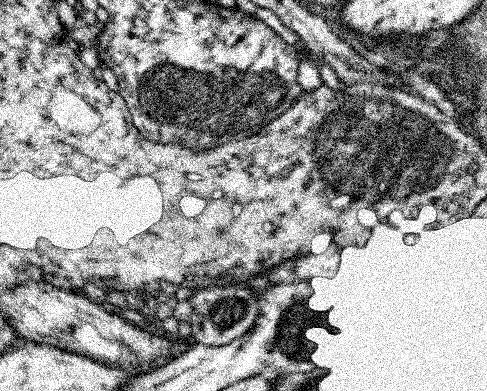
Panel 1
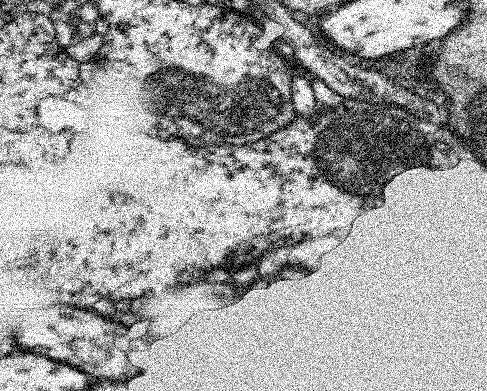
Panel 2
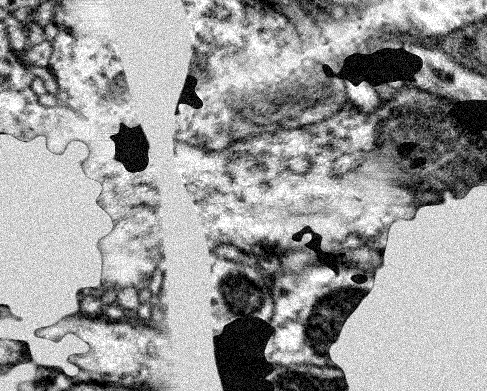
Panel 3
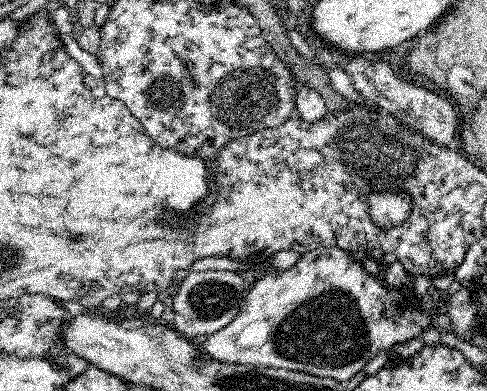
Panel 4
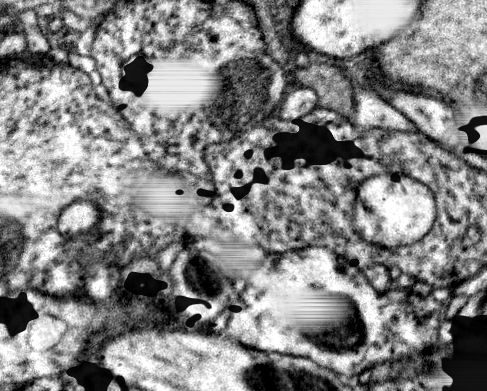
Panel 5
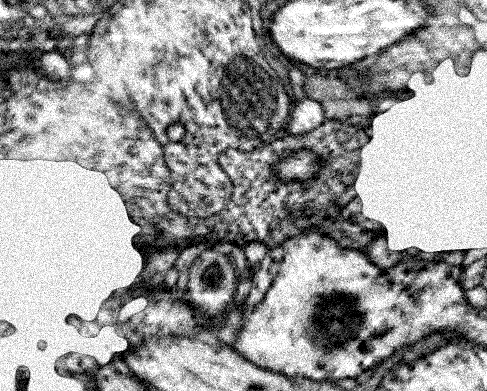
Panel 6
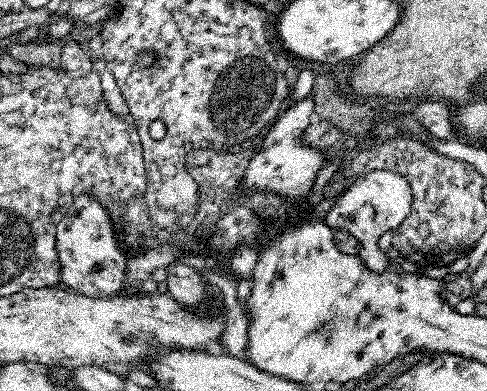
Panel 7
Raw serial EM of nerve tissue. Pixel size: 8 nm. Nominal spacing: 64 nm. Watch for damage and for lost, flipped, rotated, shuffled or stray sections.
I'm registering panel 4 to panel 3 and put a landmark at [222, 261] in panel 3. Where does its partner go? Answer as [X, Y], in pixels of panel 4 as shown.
[199, 276]

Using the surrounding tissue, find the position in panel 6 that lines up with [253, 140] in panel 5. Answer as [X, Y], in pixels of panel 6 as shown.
[273, 150]

